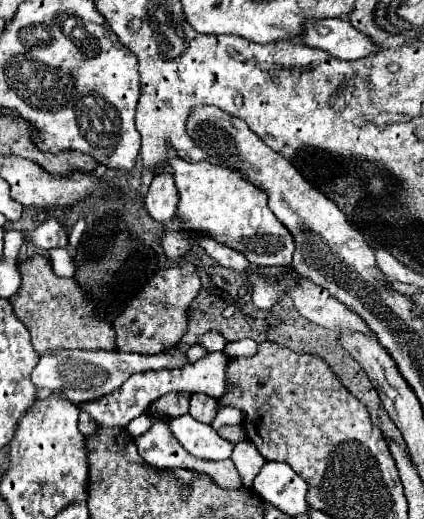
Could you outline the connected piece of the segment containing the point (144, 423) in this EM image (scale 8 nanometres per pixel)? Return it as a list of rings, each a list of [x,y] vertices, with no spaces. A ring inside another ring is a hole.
[[[141,415],[141,417],[133,419],[133,421],[127,425],[127,431],[129,431],[131,437],[139,437],[139,435],[143,435],[149,427],[151,427],[151,419],[149,419],[147,415]]]

